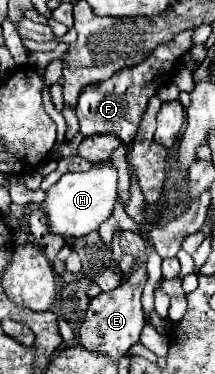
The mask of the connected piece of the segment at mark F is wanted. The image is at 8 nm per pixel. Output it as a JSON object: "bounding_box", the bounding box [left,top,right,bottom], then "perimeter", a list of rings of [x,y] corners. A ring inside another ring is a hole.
{"bounding_box":[76,28,194,146],"perimeter":[[[192,28],[184,30],[182,34],[174,36],[168,44],[158,46],[138,66],[124,68],[118,74],[114,74],[112,78],[100,82],[100,84],[86,86],[86,90],[82,90],[82,98],[78,98],[78,106],[76,106],[76,114],[78,114],[78,120],[80,120],[80,132],[84,136],[116,134],[122,140],[122,144],[128,146],[136,138],[140,116],[144,114],[144,110],[148,106],[148,100],[152,96],[156,96],[164,76],[170,74],[170,70],[174,70],[178,66],[180,58],[186,52],[190,52],[192,36],[194,36]]]}

